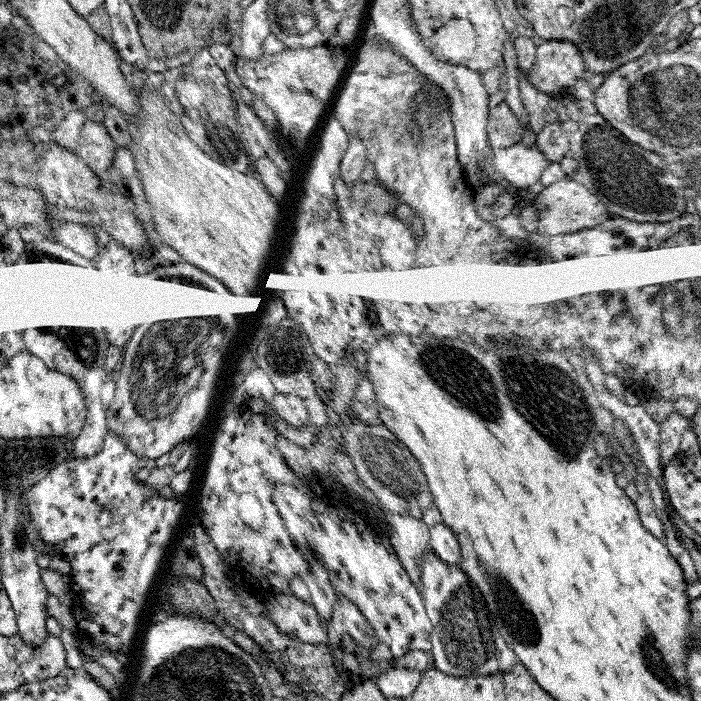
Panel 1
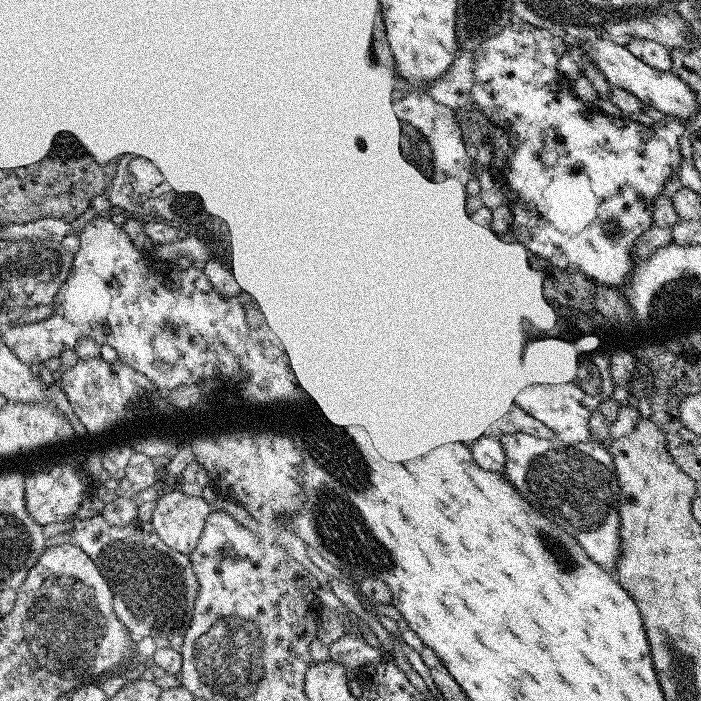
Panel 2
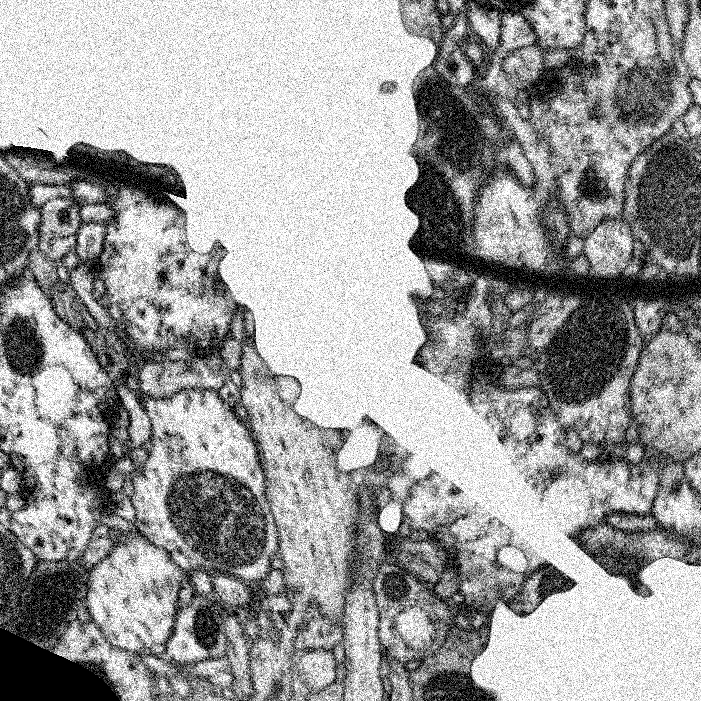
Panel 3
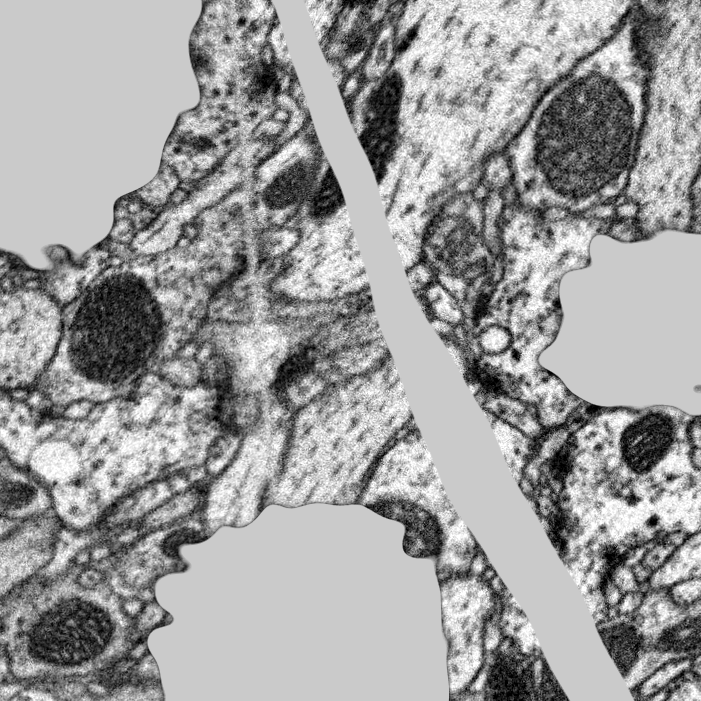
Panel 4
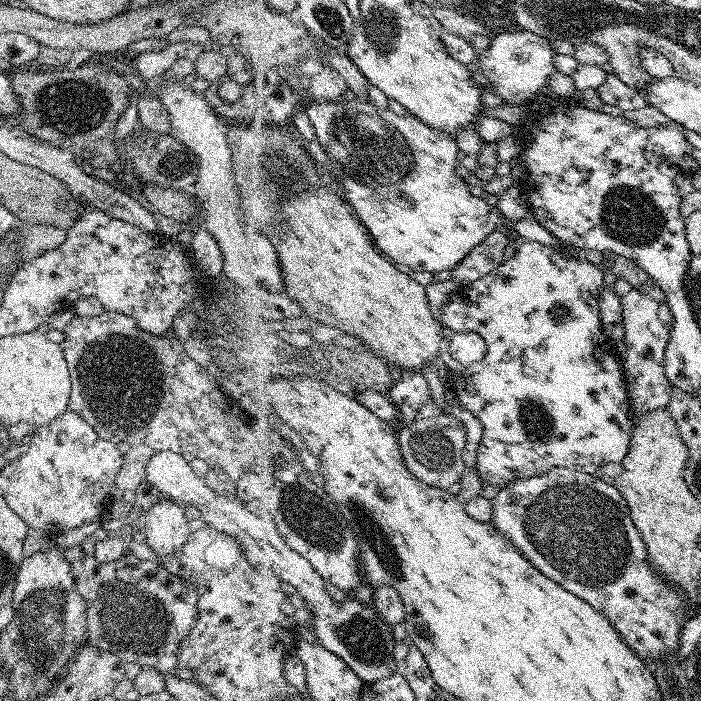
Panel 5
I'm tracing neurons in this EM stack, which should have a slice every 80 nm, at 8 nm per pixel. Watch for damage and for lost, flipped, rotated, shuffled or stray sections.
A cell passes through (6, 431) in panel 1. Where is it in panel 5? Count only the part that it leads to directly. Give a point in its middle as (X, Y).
(398, 52)

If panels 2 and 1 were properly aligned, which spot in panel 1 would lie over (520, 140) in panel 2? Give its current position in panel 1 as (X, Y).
(117, 516)

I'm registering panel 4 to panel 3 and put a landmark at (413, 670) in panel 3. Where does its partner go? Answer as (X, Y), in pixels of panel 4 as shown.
(125, 616)

